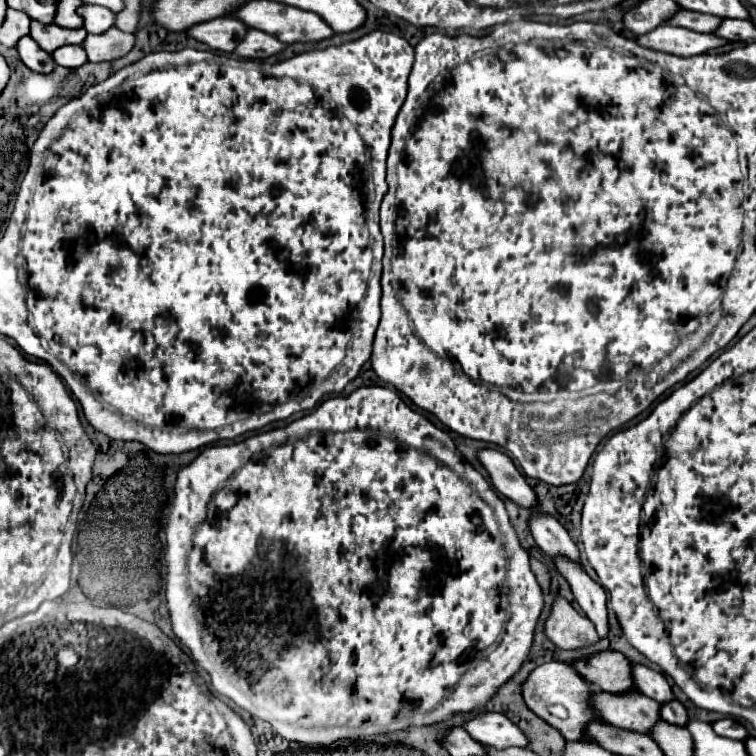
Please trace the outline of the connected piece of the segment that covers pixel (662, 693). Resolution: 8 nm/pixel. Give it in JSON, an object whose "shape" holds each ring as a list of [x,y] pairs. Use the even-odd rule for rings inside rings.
{"shape":[[[632,664],[632,680],[634,680],[634,686],[636,686],[642,694],[646,694],[646,696],[658,700],[660,704],[674,698],[672,688],[670,688],[670,684],[666,682],[664,674],[656,672],[656,670],[652,670],[652,668],[644,666],[644,664]]]}

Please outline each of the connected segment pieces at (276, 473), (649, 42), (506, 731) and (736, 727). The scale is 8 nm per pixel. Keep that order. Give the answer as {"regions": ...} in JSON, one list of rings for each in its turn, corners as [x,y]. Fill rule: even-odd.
{"regions":[[[[362,386],[358,390],[354,390],[350,396],[328,398],[316,410],[290,422],[288,426],[250,436],[250,438],[236,442],[236,444],[206,448],[194,462],[190,462],[188,466],[184,466],[178,472],[178,480],[174,486],[174,500],[172,500],[170,518],[168,518],[168,526],[166,526],[166,560],[168,560],[166,602],[168,602],[174,634],[192,650],[192,658],[194,658],[196,673],[198,674],[196,676],[202,678],[202,682],[206,684],[210,694],[228,704],[250,726],[258,751],[266,748],[268,744],[275,750],[276,737],[295,741],[309,748],[327,748],[336,741],[345,738],[353,739],[360,736],[387,734],[404,730],[410,726],[430,725],[438,720],[446,720],[448,716],[452,716],[456,712],[482,710],[486,700],[496,692],[496,688],[500,684],[504,684],[520,668],[520,664],[526,660],[530,644],[532,644],[534,626],[536,626],[536,620],[538,620],[542,604],[544,604],[542,590],[540,590],[540,586],[530,570],[530,564],[528,564],[528,554],[522,550],[522,546],[516,538],[516,532],[510,526],[503,500],[492,490],[492,486],[484,480],[484,476],[480,472],[476,472],[470,464],[466,464],[462,460],[460,454],[454,452],[454,444],[446,432],[442,432],[432,422],[428,422],[424,416],[420,416],[412,408],[408,408],[395,389],[384,386]],[[356,428],[358,430],[368,428],[368,430],[374,430],[378,434],[388,434],[392,440],[386,440],[386,436],[376,436],[374,432],[346,432],[346,430],[356,430]],[[264,448],[270,448],[272,454],[266,452],[266,456],[254,456],[258,452],[264,452]],[[496,640],[498,640],[496,650],[484,658],[484,672],[478,673],[481,674],[480,684],[468,688],[466,694],[450,696],[456,682],[460,680],[460,676],[472,668],[472,658],[476,658],[474,652],[484,652]],[[400,706],[408,706],[408,708],[414,708],[418,712],[402,712],[402,714],[394,716],[400,710]],[[378,716],[388,716],[392,720],[388,724],[366,722],[366,720],[372,720]],[[272,718],[274,720],[304,722],[304,724],[314,724],[314,726],[308,726],[308,728],[296,726],[294,732],[278,732],[270,724]]],[[[676,26],[654,28],[642,36],[636,36],[636,42],[644,48],[662,50],[668,54],[678,54],[678,56],[702,54],[706,50],[714,50],[714,48],[726,44],[726,40],[718,40],[718,36],[700,34],[694,30],[676,28]]],[[[498,712],[472,714],[472,718],[462,724],[462,728],[470,732],[476,742],[490,744],[494,748],[528,746],[526,736],[504,714]]],[[[722,718],[722,720],[716,720],[712,724],[712,730],[718,734],[718,736],[726,736],[726,738],[734,738],[734,740],[744,740],[748,738],[748,732],[746,728],[736,722],[734,718]]]]}

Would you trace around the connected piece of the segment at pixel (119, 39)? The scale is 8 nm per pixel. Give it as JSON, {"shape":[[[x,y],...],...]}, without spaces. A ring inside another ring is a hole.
{"shape":[[[110,28],[102,34],[88,34],[82,42],[82,48],[86,50],[88,62],[104,62],[114,60],[130,52],[130,46],[134,46],[134,34],[126,34],[118,28]]]}

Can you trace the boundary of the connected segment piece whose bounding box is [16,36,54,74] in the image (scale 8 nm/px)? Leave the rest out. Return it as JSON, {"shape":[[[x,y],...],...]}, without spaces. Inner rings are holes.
{"shape":[[[22,36],[18,40],[18,46],[16,46],[18,54],[20,54],[20,60],[34,72],[50,72],[54,68],[54,60],[48,52],[44,52],[42,48],[38,48],[38,44],[30,38],[30,36]]]}

